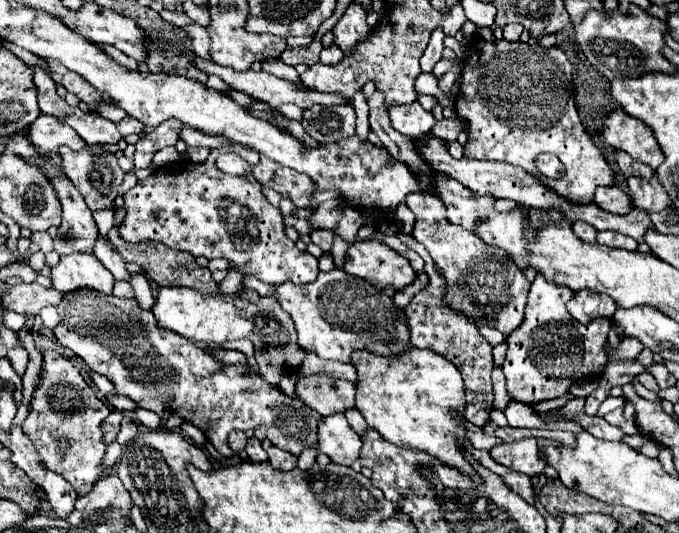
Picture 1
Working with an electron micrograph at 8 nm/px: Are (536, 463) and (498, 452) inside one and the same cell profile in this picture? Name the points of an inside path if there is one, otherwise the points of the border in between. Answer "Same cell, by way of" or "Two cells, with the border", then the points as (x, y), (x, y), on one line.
Same cell, by way of (530, 452)

